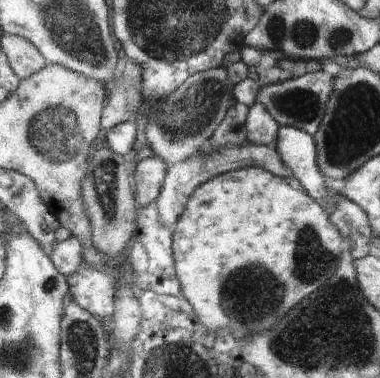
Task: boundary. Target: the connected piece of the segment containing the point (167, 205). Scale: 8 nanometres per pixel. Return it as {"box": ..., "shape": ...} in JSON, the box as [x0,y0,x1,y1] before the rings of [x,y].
{"box":[155,143,296,228],"shape":[[[243,143],[242,145],[208,145],[206,150],[196,152],[188,159],[174,164],[167,172],[164,178],[161,192],[155,202],[158,206],[160,221],[170,228],[174,228],[179,222],[182,212],[190,197],[190,194],[200,184],[214,176],[247,167],[261,167],[274,174],[296,184],[293,173],[283,164],[276,148],[271,148],[253,143]]]}

